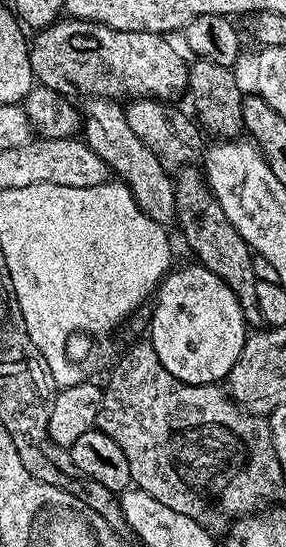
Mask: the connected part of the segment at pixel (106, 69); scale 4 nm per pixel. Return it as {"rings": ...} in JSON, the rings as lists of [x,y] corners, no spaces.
{"rings":[[[62,18],[49,27],[42,27],[32,36],[29,43],[29,56],[33,78],[42,87],[50,87],[66,97],[81,95],[94,99],[114,101],[135,99],[160,99],[177,101],[186,94],[189,85],[189,63],[171,44],[165,35],[146,31],[116,31],[102,23],[82,19]]]}

